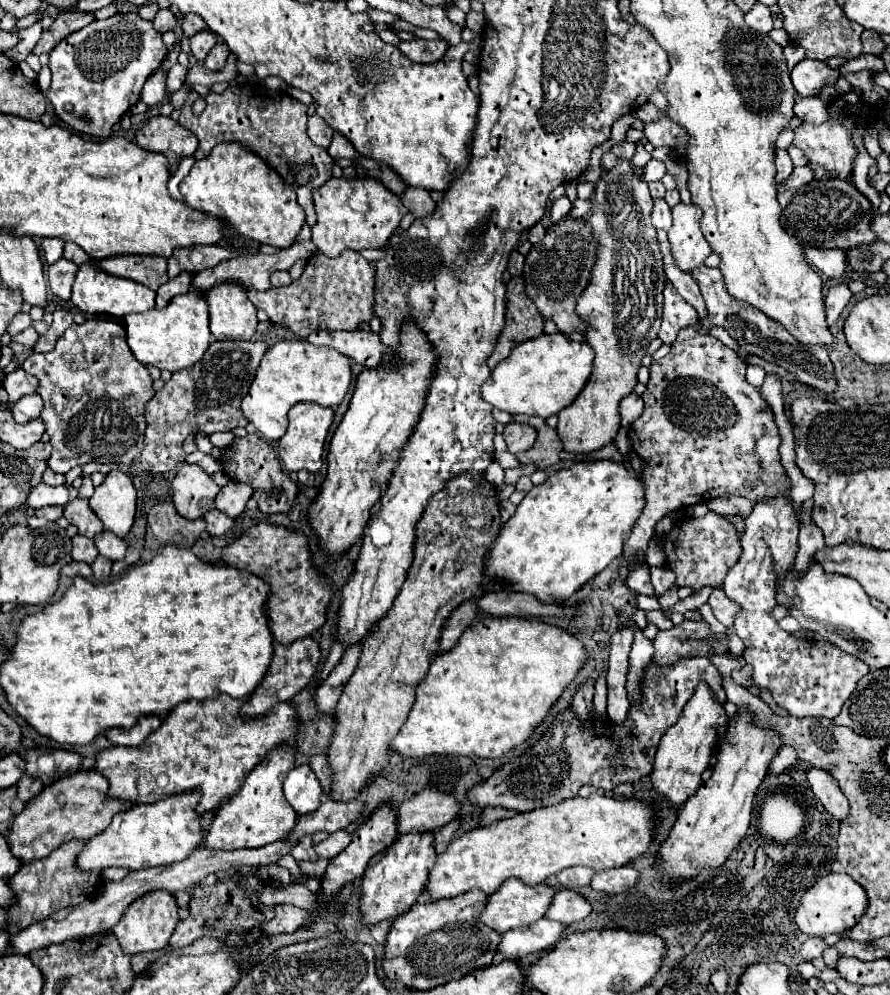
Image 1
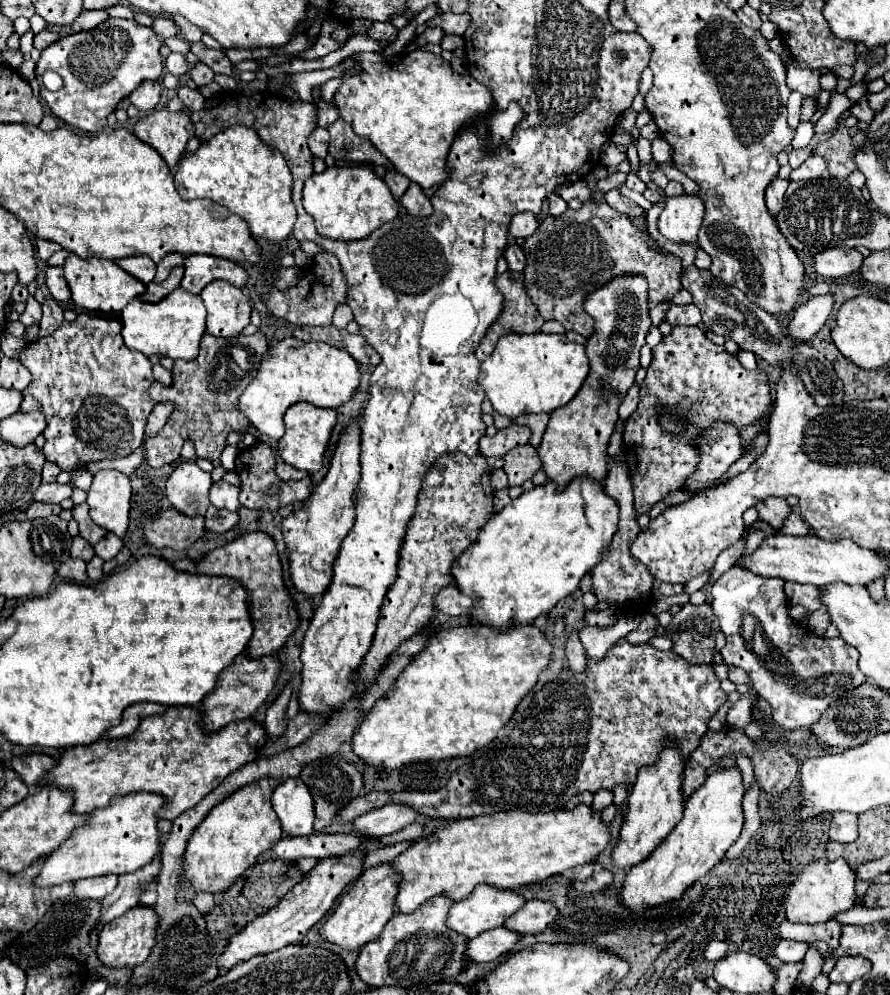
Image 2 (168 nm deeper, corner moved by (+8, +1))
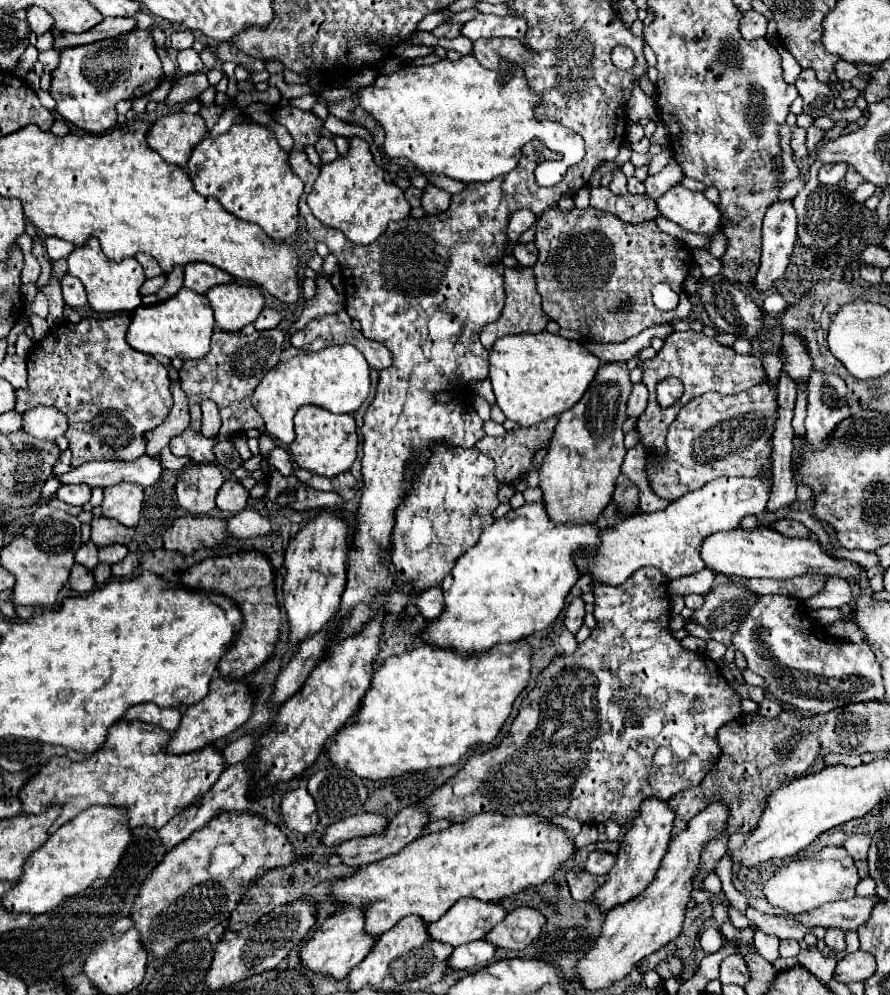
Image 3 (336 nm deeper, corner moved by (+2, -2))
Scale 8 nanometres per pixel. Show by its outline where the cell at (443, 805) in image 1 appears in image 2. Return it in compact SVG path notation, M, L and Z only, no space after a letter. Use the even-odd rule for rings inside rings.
M387 804L367 812L365 816L357 816L357 820L353 820L353 828L361 836L381 838L405 828L407 824L413 824L415 818L419 818L419 814L411 806Z

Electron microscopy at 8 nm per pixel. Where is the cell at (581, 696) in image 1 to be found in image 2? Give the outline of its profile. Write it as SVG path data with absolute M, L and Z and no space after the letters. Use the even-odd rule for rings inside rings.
M571 632L571 634L567 636L565 656L567 656L567 662L569 662L569 670L573 670L573 672L585 670L587 654L585 654L585 648L583 648L583 644L581 644L577 632Z

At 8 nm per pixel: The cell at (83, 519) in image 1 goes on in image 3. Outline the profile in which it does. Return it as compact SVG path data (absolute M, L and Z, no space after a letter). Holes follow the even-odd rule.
M93 517L93 521L91 521L91 541L93 541L95 545L99 545L99 547L113 545L113 543L127 545L133 535L135 535L135 529L123 527L123 525L117 523L115 519Z

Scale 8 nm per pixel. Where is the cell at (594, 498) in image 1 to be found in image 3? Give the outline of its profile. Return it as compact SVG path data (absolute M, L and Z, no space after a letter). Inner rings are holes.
M539 501L539 503L525 503L525 505L521 505L519 509L511 509L505 517L493 521L493 525L489 525L489 527L481 533L479 543L477 543L475 547L471 547L471 549L455 563L455 567L451 569L451 573L443 579L441 589L445 591L445 611L443 611L443 615L441 615L439 619L435 619L435 621L429 623L429 627L421 633L421 639L423 639L425 643L431 643L431 645L451 647L451 649L455 649L455 651L461 653L461 655L463 655L463 653L471 655L471 653L487 651L487 649L491 649L493 645L499 645L499 643L513 643L513 641L519 641L521 637L529 637L529 635L533 635L533 633L537 633L537 631L541 631L541 629L547 629L547 627L557 619L557 615L561 613L561 609L563 609L563 605L565 605L565 597L569 595L571 587L573 587L573 585L579 581L579 577L581 577L581 571L579 571L579 567L577 567L577 563L575 563L575 555L577 555L579 551L581 551L581 553L587 553L587 555L595 555L595 553L599 551L599 545L601 545L601 533L603 533L603 529L601 529L597 523L583 523L583 525L571 525L571 527L563 527L563 525L553 523L553 521L549 519L549 515L547 515L547 511L545 511L545 505L543 505L541 501Z

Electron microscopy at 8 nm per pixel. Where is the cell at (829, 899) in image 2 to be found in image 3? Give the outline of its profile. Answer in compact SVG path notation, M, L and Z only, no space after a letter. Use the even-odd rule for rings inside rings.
M825 847L809 857L797 859L789 863L787 867L779 869L767 883L765 883L765 899L791 913L807 913L823 903L839 901L839 899L851 899L855 897L855 887L859 883L857 869L853 865L853 859L847 855L843 847Z

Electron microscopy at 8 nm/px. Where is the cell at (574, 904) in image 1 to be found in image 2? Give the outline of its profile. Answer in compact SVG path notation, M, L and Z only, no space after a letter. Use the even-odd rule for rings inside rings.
M529 900L517 914L509 916L505 928L525 936L525 934L541 934L553 920L557 918L557 908L551 902Z

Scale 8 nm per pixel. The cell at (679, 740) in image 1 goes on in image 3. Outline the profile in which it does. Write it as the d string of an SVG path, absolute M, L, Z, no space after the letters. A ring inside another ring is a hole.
M647 797L641 803L639 815L631 821L631 825L619 845L617 861L615 861L613 869L609 871L607 881L593 895L593 901L603 911L609 911L619 903L627 903L629 899L637 897L653 881L653 877L659 869L659 863L661 863L663 855L667 853L671 833L673 833L673 821L675 821L675 811L669 807L667 801L657 799L657 797Z

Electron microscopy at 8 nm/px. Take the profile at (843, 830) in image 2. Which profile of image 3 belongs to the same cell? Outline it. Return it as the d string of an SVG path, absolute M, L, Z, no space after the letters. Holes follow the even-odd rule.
M855 833L855 835L851 835L851 837L843 843L843 847L847 849L847 853L849 853L853 859L867 859L869 845L871 845L871 837L865 835L865 833Z

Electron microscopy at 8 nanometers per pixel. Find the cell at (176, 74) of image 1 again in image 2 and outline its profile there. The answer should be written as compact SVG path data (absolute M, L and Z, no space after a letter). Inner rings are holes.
M171 52L171 54L165 58L165 66L167 66L167 70L169 70L171 74L175 74L175 76L185 76L187 70L189 70L189 64L187 64L185 56L183 56L183 54L175 54L175 52Z

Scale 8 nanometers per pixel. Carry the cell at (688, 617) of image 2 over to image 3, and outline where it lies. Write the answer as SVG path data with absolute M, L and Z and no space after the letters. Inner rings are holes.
M733 581L717 585L705 595L703 607L693 611L691 621L705 627L713 641L729 645L731 633L739 627L739 619L743 619L747 607L751 607L751 599L755 599L755 595Z

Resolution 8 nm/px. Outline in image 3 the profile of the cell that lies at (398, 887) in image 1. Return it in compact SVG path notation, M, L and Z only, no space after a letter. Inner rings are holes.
M343 907L335 915L327 917L325 923L313 933L313 937L301 949L301 959L303 959L303 965L311 971L327 973L327 975L333 975L335 979L345 979L347 973L369 955L375 941L377 937L367 933L365 929L363 907Z

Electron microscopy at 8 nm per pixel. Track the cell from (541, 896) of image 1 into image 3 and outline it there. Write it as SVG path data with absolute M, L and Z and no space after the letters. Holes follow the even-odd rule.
M475 897L459 899L439 921L429 925L431 939L453 947L483 939L509 911L501 903L489 903Z

